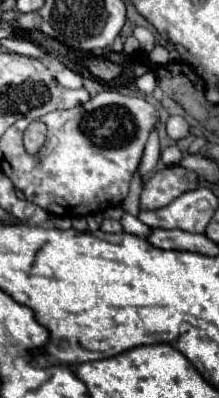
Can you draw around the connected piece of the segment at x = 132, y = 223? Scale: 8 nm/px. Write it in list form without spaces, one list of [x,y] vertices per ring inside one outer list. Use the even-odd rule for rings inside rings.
[[[123,214],[123,218],[121,218],[121,224],[123,224],[123,228],[125,228],[125,232],[129,232],[129,234],[135,234],[135,236],[141,236],[141,238],[147,238],[149,234],[151,234],[151,228],[149,226],[145,226],[139,218],[135,218],[135,216],[131,216],[131,214]]]

